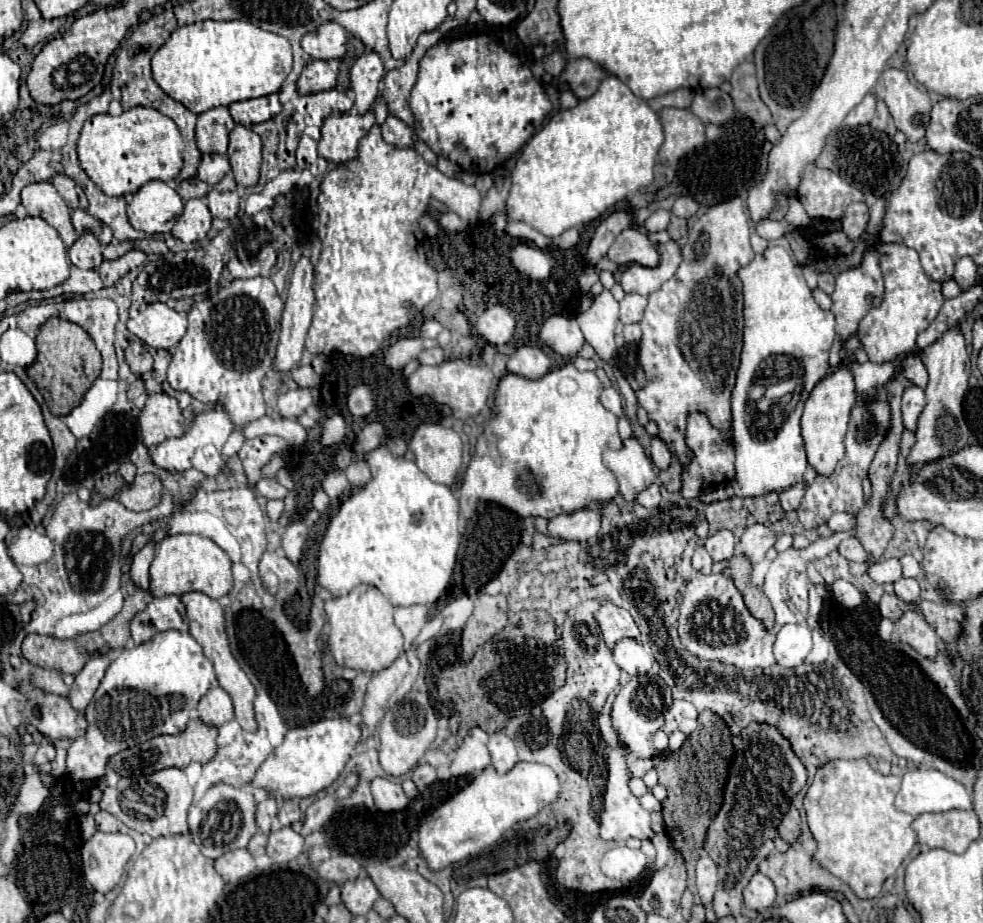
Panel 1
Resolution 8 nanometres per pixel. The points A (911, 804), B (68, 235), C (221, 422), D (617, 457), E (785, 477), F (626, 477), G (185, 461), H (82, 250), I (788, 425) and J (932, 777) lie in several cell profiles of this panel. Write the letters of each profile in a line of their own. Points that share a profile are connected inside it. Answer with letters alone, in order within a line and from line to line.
A J
B
C G
D F
E I
H

